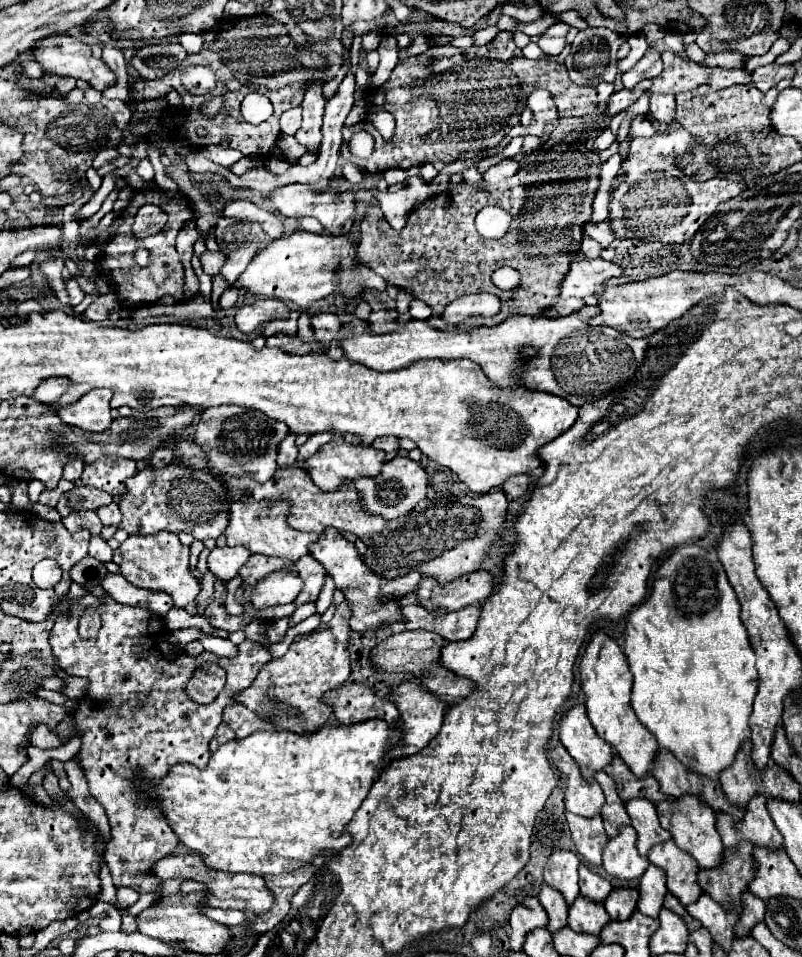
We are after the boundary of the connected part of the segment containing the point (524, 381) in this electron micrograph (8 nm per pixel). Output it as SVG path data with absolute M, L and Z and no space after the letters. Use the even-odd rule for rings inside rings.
M588 306L588 316L583 309L567 317L513 315L499 325L481 325L469 331L443 331L431 327L427 321L413 319L391 333L367 331L357 335L355 331L349 331L339 343L347 359L379 371L397 371L421 359L469 359L481 365L487 377L501 389L525 387L529 391L547 391L581 407L627 381L637 367L643 365L647 355L645 339L633 339L613 331L613 327L589 325L588 321L599 314L598 306ZM527 347L535 349L537 355L521 359L521 353Z

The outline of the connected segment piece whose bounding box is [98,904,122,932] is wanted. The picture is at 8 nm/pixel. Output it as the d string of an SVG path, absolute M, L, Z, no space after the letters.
M108 904L108 906L105 906L104 909L113 910L113 917L106 916L100 921L98 927L101 930L101 932L119 931L121 929L122 919L120 917L120 914L118 913L118 910L110 904Z

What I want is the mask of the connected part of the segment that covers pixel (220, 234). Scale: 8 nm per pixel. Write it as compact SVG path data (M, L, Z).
M219 217L215 227L219 251L229 257L229 267L223 267L223 277L231 283L247 267L249 259L267 245L265 233L261 227L251 227L245 221Z

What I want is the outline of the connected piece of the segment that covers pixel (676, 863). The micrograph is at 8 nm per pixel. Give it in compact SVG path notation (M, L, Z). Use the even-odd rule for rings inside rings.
M673 841L655 845L649 851L649 861L663 869L667 875L667 889L671 895L679 897L683 907L695 903L701 897L701 887L697 883L699 867L685 851L681 851Z

